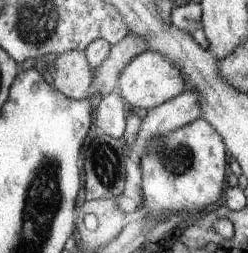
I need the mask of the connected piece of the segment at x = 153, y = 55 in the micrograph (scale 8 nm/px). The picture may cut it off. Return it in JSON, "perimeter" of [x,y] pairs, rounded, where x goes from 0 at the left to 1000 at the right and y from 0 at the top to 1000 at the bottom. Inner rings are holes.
{"perimeter":[[[609,194],[556,217],[516,249],[484,289],[472,368],[512,407],[520,427],[633,427],[702,383],[726,379],[754,348],[746,296],[665,213]]]}

